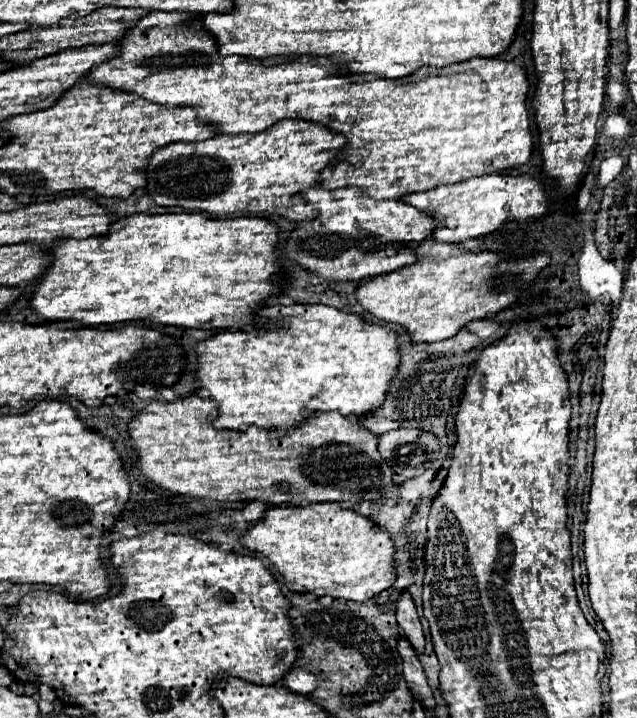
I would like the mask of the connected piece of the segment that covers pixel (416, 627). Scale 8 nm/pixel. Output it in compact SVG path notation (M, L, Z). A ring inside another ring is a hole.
M401 592L397 602L395 602L395 608L397 608L397 624L401 626L403 634L407 636L407 640L413 644L413 648L417 652L423 652L423 646L425 646L425 638L423 638L423 630L421 630L421 622L419 622L419 616L417 616L417 610L415 610L415 604L411 600L411 594L409 592Z

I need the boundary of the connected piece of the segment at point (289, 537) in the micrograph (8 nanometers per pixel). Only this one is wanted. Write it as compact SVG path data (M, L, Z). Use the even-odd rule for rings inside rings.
M323 502L323 504L309 504L307 508L303 508L303 506L291 506L291 504L271 506L269 510L265 510L265 514L263 514L261 520L257 520L255 524L251 524L251 526L243 532L241 544L243 544L245 548L253 550L253 552L263 554L263 556L277 568L277 572L283 576L285 586L289 586L291 592L309 592L309 594L315 594L315 596L331 596L331 598L343 598L343 600L353 600L353 602L367 602L371 596L375 596L375 594L379 594L381 590L389 588L389 586L393 584L393 580L395 580L395 566L393 566L393 562L395 562L395 558L393 558L395 548L393 548L391 536L389 536L383 528L379 528L371 518L361 516L361 514L349 510L349 508L345 510L345 508L341 508L339 504Z

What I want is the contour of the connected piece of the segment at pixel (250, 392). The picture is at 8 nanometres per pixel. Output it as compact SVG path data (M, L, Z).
M277 304L277 306L265 306L257 312L257 316L261 320L275 320L279 324L289 324L287 328L285 326L275 326L275 328L253 328L253 332L245 332L245 330L223 330L223 332L215 332L211 338L203 340L197 344L195 352L197 352L197 370L195 370L195 380L199 384L199 390L197 394L199 396L209 396L211 400L217 402L217 408L219 408L219 414L217 418L213 418L213 426L215 428L227 428L227 430L247 430L249 426L259 426L259 428L281 428L281 430L287 430L289 426L295 426L299 420L303 420L309 412L313 410L321 410L321 412L341 412L343 416L347 414L367 414L371 412L373 408L377 408L383 398L385 398L385 392L389 390L389 382L391 382L391 376L395 374L397 370L397 364L399 364L399 356L397 356L397 334L389 328L383 328L383 326L373 326L373 324L367 324L363 322L357 314L349 314L349 312L341 312L337 308L331 308L331 306L325 306L325 304L291 304L291 306L283 306L283 304Z

